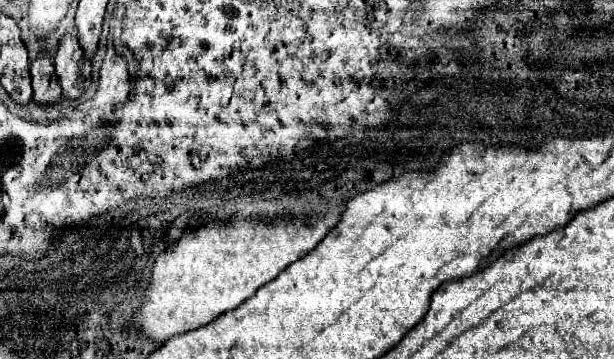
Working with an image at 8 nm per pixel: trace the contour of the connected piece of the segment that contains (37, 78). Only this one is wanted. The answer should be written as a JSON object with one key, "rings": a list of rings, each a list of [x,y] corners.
{"rings":[[[43,54],[31,62],[31,84],[35,104],[55,104],[61,100],[61,86],[57,82],[53,60]]]}

